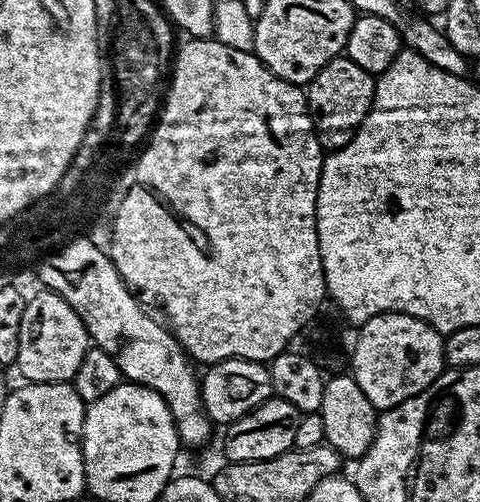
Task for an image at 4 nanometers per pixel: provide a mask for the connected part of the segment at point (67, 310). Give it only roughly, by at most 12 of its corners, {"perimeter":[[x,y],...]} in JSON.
{"perimeter":[[48,289],[30,294],[16,370],[70,382],[90,335]]}

